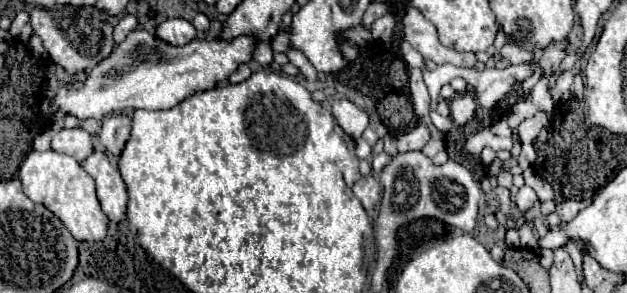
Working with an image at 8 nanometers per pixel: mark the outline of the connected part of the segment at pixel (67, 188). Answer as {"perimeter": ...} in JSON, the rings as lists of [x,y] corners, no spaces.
{"perimeter":[[[30,151],[22,161],[18,175],[24,195],[34,203],[50,209],[76,241],[102,241],[106,237],[108,217],[96,197],[94,179],[80,167],[76,159],[72,159],[70,155],[60,155],[56,151]]]}

